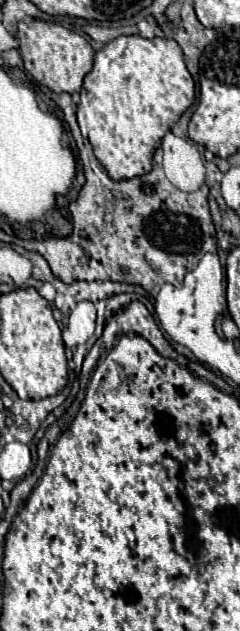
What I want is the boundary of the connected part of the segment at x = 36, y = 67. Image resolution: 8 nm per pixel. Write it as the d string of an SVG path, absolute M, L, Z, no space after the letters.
M25 19L19 23L17 39L19 39L19 53L23 57L25 71L31 73L35 81L49 87L55 93L71 95L81 89L83 77L93 67L93 49L81 35L77 35L57 23L51 23L51 21Z

